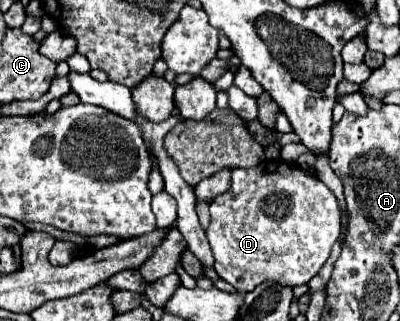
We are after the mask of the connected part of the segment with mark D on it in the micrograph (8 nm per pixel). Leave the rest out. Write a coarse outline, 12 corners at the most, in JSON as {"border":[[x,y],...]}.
{"border":[[284,160],[210,202],[214,270],[238,292],[310,282],[340,208]]}

